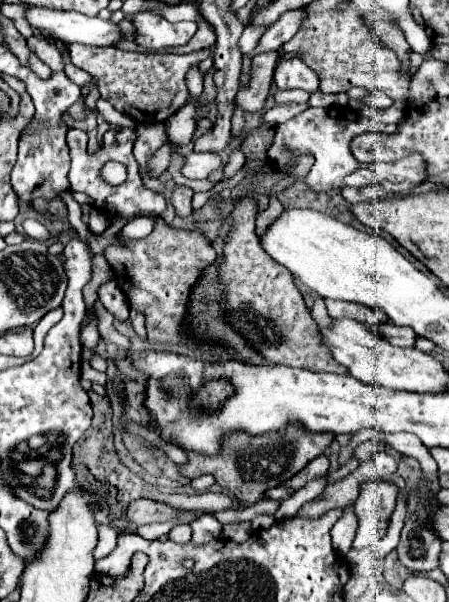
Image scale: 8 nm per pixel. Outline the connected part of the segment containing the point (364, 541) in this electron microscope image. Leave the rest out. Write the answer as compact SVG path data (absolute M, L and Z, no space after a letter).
M370 481L360 488L354 501L354 513L358 517L354 547L368 547L386 535L390 515L396 509L398 489L388 481Z

